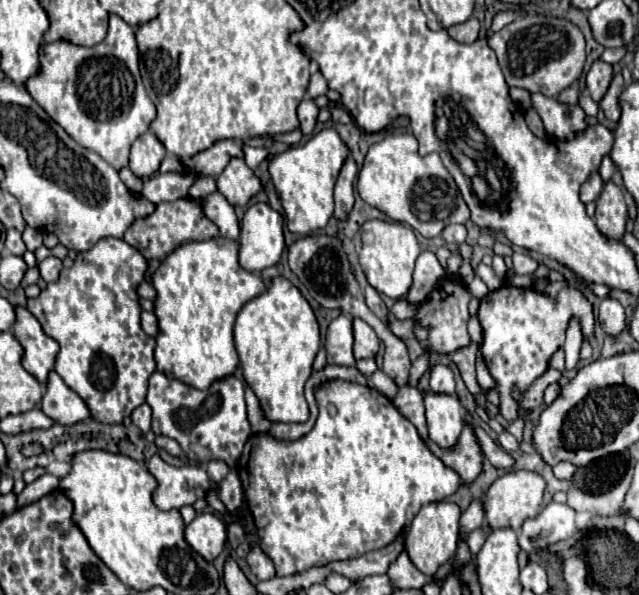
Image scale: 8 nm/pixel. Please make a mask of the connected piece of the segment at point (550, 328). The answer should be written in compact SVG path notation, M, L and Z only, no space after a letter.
M506 284L480 300L478 318L484 328L482 352L490 376L496 382L496 390L500 394L500 414L506 422L512 424L518 418L518 402L512 398L512 390L518 388L518 392L524 394L548 370L552 354L564 346L570 316L578 316L584 338L594 336L592 304L584 292L574 286L564 286L558 296L552 298L548 294Z

